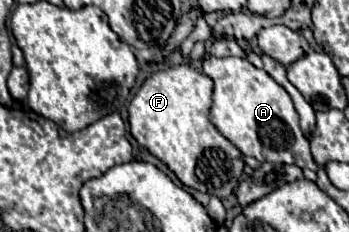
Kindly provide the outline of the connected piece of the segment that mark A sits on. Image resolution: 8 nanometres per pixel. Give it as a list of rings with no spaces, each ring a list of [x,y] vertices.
[[[204,55],[202,73],[214,81],[210,121],[232,145],[242,151],[242,155],[256,157],[258,161],[296,163],[302,169],[308,167],[316,171],[308,139],[300,131],[298,113],[290,95],[264,69],[254,67],[244,57]]]

